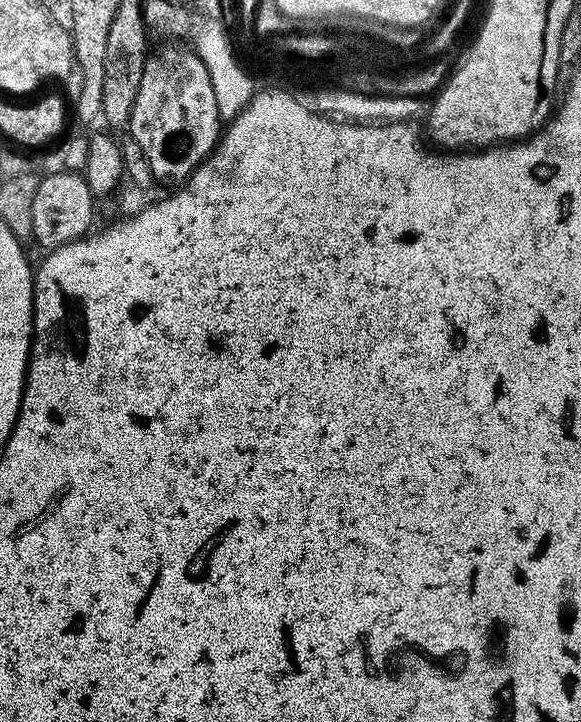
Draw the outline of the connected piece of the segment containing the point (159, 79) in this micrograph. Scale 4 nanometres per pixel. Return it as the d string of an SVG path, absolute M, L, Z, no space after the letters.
M172 42L176 44L164 44L157 52L154 50L147 53L147 60L145 68L142 70L141 84L138 86L137 97L134 98L132 112L129 114L129 122L127 124L127 131L130 133L135 142L141 146L146 158L149 160L150 170L153 172L155 179L164 184L172 184L171 186L180 186L187 181L188 177L192 175L194 169L199 164L203 164L206 157L212 155L213 148L216 147L222 135L222 121L220 118L220 111L218 110L218 98L214 98L214 86L210 83L210 74L206 71L206 66L202 62L202 58L198 58L198 54L191 47L185 46L183 43Z

